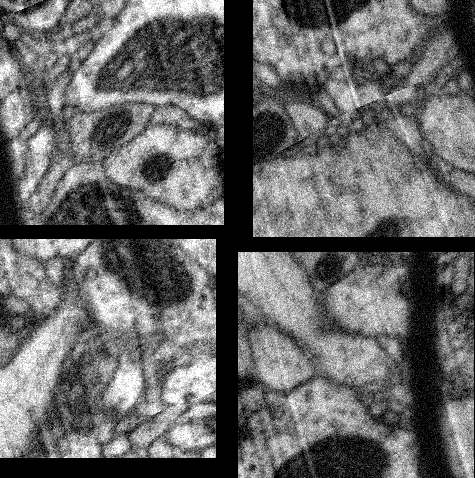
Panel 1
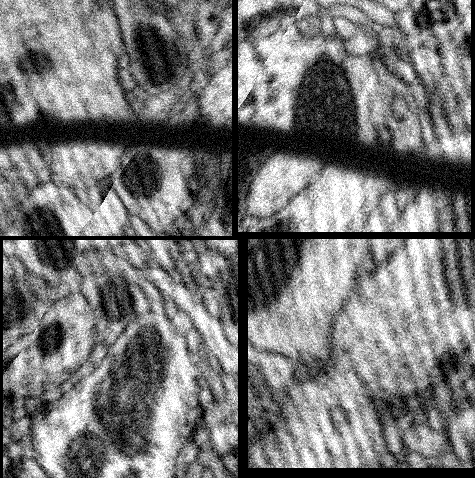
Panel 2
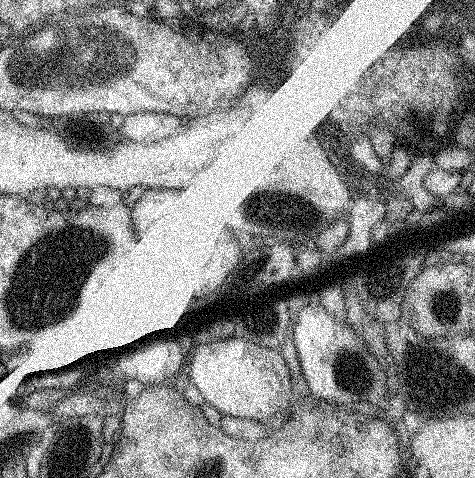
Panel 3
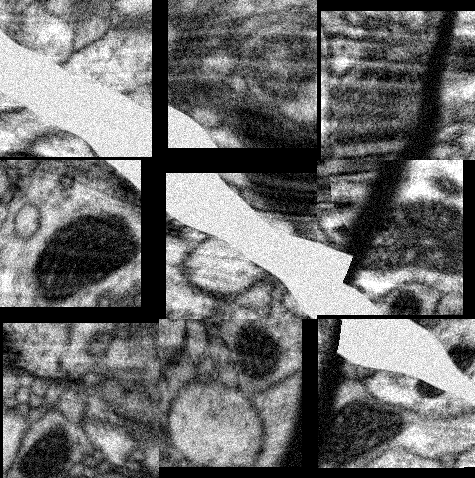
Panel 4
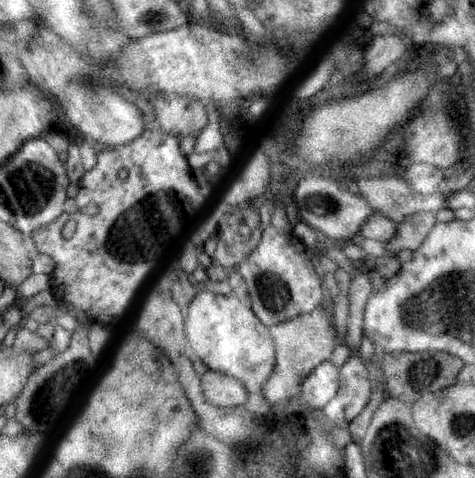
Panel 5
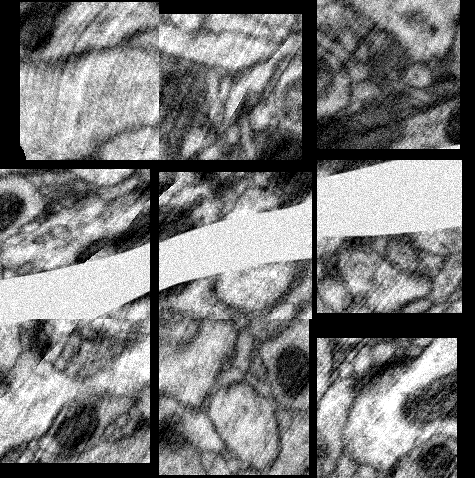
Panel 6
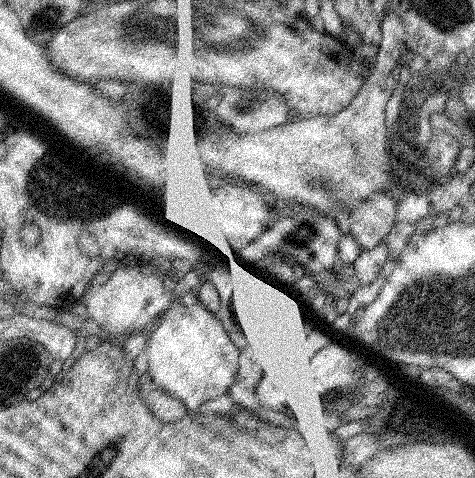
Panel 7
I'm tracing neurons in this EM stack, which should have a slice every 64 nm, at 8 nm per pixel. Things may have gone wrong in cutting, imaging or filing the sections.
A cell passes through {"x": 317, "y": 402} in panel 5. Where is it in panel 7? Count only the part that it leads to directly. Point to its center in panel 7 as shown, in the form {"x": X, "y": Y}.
{"x": 321, "y": 380}

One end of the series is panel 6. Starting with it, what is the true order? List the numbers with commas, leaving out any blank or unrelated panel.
6, 4, 5, 1, 7, 3, 2

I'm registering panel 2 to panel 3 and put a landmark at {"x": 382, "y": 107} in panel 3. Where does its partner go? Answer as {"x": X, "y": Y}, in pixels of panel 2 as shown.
{"x": 312, "y": 447}

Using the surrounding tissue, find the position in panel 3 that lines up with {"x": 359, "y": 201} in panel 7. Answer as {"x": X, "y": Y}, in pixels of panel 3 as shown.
{"x": 316, "y": 212}

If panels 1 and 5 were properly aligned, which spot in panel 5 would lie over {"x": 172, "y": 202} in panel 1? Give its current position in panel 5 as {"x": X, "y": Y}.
{"x": 471, "y": 455}

